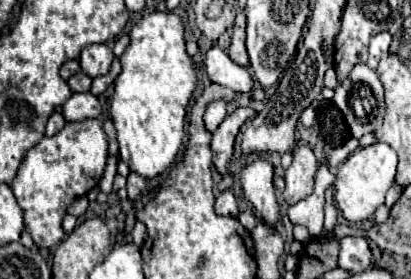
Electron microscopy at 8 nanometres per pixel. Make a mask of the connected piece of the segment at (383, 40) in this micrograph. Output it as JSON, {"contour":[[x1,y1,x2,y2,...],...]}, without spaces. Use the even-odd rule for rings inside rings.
{"contour":[[381,32,371,40,371,44,369,44,369,60,367,60,369,68,373,68,373,70,377,68,379,58,381,58,383,52,389,50,389,44,391,44,391,34,389,32]]}

